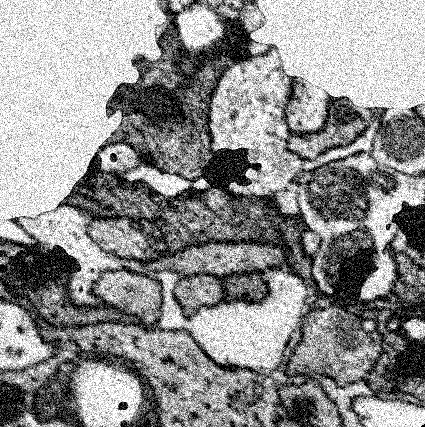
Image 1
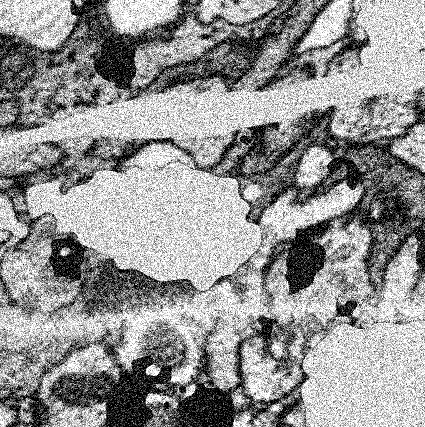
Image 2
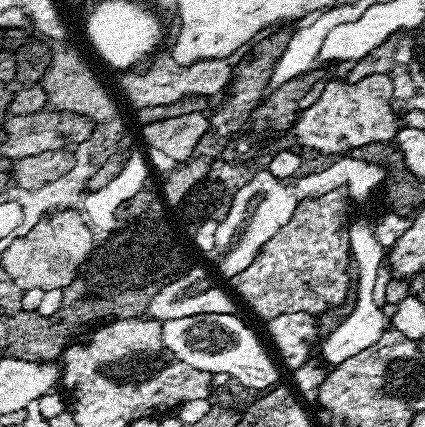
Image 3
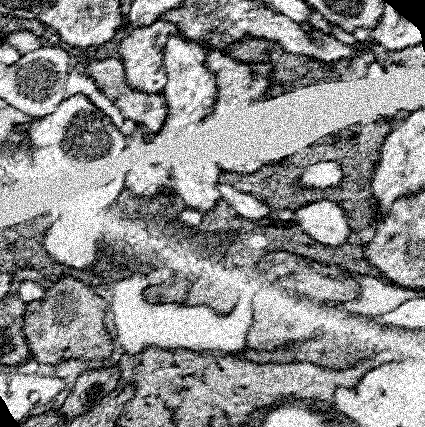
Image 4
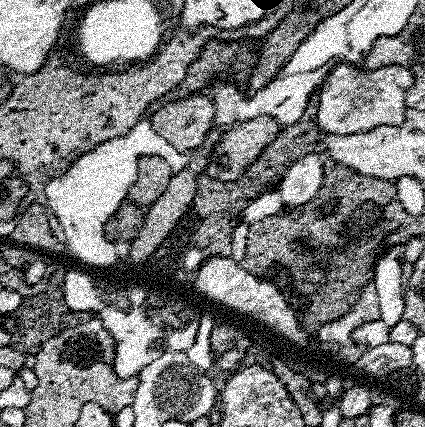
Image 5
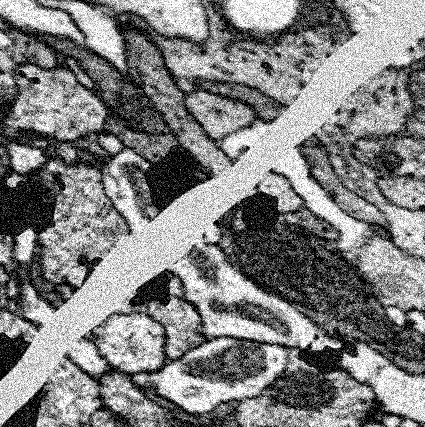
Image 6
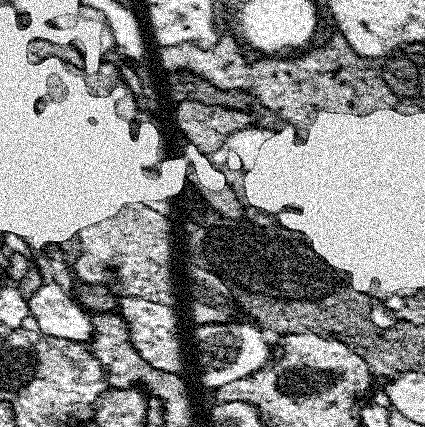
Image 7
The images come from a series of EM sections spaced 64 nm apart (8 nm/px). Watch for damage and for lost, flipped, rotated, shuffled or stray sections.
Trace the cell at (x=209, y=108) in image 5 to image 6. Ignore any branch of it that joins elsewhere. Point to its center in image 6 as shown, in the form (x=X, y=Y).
(x=218, y=116)

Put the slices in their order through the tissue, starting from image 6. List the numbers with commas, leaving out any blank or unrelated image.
6, 3, 7, 2, 4, 5, 1

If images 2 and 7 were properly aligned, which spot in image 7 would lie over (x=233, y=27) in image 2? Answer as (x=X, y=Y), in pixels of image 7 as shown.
(x=176, y=42)

